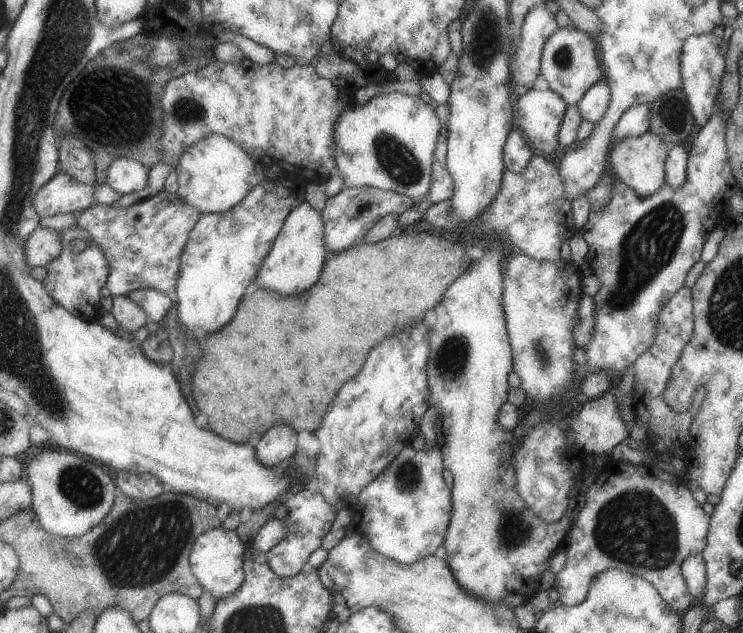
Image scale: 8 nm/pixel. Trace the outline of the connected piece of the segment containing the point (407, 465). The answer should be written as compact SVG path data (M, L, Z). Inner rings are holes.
M431 407L420 427L429 440L428 447L419 450L409 443L354 502L354 511L361 513L361 516L355 516L355 524L359 524L361 532L379 552L400 563L412 565L433 556L445 540L453 514L453 498L449 498L449 488L441 474L444 465L441 464L442 451L435 445L435 415L436 411Z

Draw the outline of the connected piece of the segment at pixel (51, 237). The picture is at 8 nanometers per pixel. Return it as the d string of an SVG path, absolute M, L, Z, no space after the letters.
M43 226L29 237L26 244L29 264L33 267L46 267L50 262L57 260L64 249L62 231L51 230Z

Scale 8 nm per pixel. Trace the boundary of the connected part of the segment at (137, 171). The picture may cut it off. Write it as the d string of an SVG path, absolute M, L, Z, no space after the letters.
M119 157L109 167L107 183L123 196L131 194L147 186L150 182L150 170L141 161Z

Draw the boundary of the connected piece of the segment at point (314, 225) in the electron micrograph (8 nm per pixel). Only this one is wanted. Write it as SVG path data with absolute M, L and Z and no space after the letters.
M305 202L287 217L274 247L263 261L253 288L271 288L285 296L297 296L311 290L323 274L327 260L326 224L322 211Z

